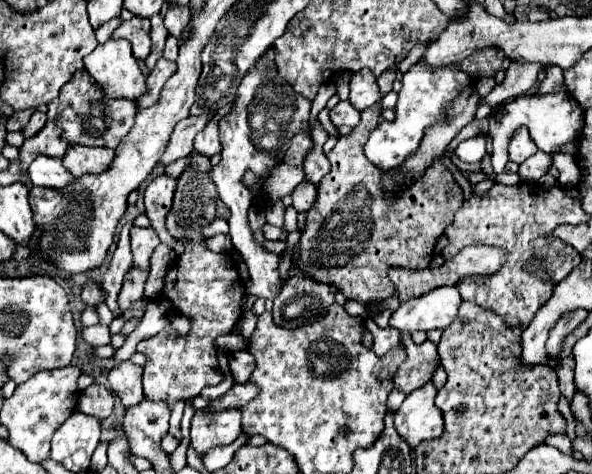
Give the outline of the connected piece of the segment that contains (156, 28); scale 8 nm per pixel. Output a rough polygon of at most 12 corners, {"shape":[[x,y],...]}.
{"shape":[[151,18],[151,56],[145,66],[153,64],[163,56],[163,44],[167,32],[163,18]]}

